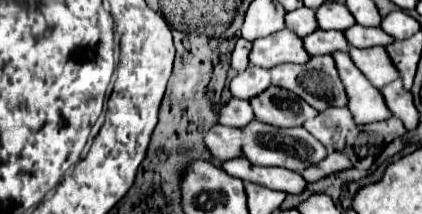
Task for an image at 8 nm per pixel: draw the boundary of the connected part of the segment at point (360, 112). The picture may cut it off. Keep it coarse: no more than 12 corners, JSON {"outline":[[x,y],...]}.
{"outline":[[349,54],[331,56],[349,96],[355,124],[387,120],[381,92],[353,66]]}

